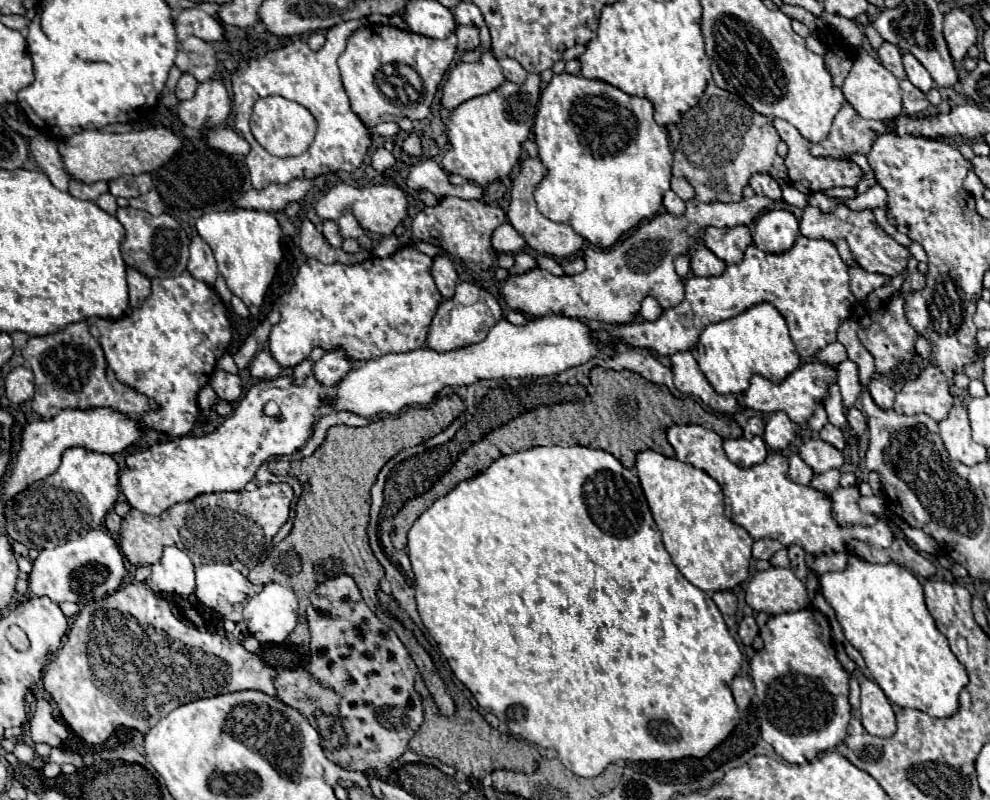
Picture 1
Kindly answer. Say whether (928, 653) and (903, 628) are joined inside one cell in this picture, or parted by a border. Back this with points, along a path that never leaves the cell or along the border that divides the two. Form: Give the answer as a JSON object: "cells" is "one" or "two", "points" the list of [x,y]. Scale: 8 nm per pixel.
{"cells":"one","points":[[921,635]]}

